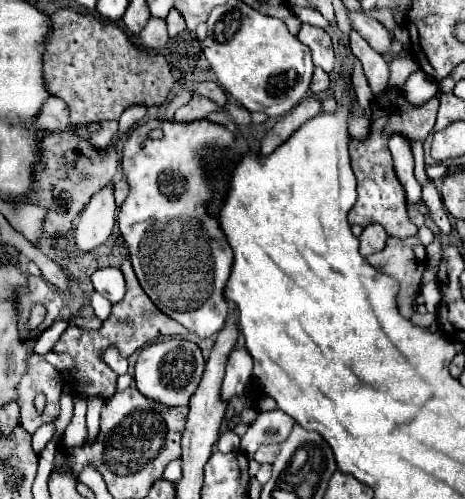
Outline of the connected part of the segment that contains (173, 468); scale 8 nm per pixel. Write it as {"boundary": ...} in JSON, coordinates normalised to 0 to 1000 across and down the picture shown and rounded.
{"boundary":[[[385,920],[368,924],[368,928],[359,932],[359,940],[355,940],[351,956],[355,956],[359,964],[372,964],[372,968],[381,968],[381,964],[389,960],[389,924],[385,924]]]}

